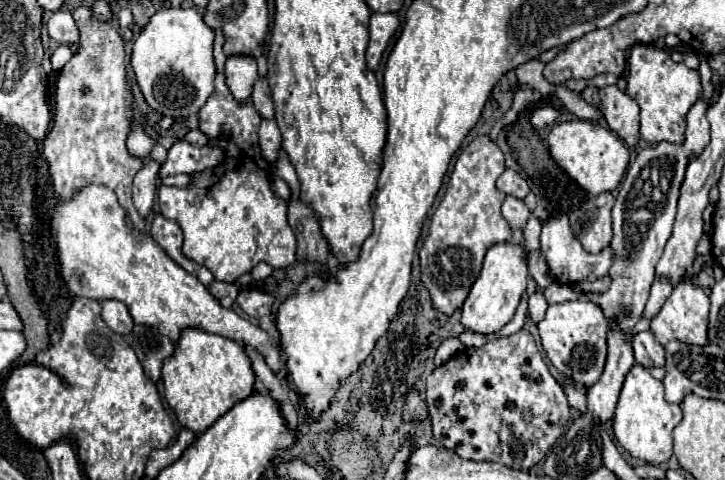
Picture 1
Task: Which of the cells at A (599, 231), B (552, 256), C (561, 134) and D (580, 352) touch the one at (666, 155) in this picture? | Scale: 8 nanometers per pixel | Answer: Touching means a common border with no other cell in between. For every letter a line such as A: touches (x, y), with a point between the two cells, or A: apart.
A: touches (611, 218)
B: touches (613, 258)
C: touches (623, 177)
D: touches (595, 304)

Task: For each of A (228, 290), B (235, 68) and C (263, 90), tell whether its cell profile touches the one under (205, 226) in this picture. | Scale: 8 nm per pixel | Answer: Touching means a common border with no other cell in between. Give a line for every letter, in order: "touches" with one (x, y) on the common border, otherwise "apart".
A: touches (224, 281)
B: touches (230, 92)
C: touches (256, 110)

